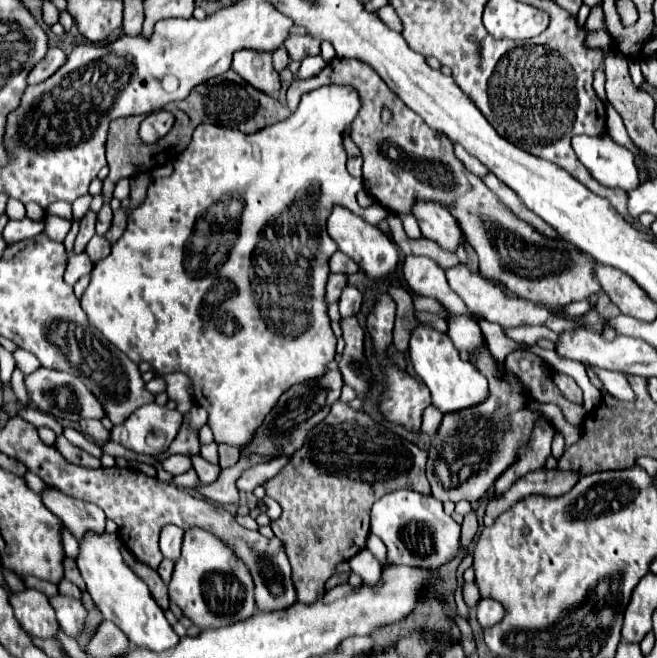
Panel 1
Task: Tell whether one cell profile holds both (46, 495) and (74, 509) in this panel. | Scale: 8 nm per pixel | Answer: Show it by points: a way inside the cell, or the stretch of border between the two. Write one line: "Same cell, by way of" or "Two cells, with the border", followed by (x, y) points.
Same cell, by way of (61, 499)

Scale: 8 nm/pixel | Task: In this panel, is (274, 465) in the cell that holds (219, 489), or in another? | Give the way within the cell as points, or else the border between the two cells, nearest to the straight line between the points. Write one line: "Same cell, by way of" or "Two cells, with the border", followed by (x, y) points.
Two cells, with the border (239, 491), (236, 486), (237, 477), (240, 477), (246, 468), (257, 463), (267, 462), (269, 459)

